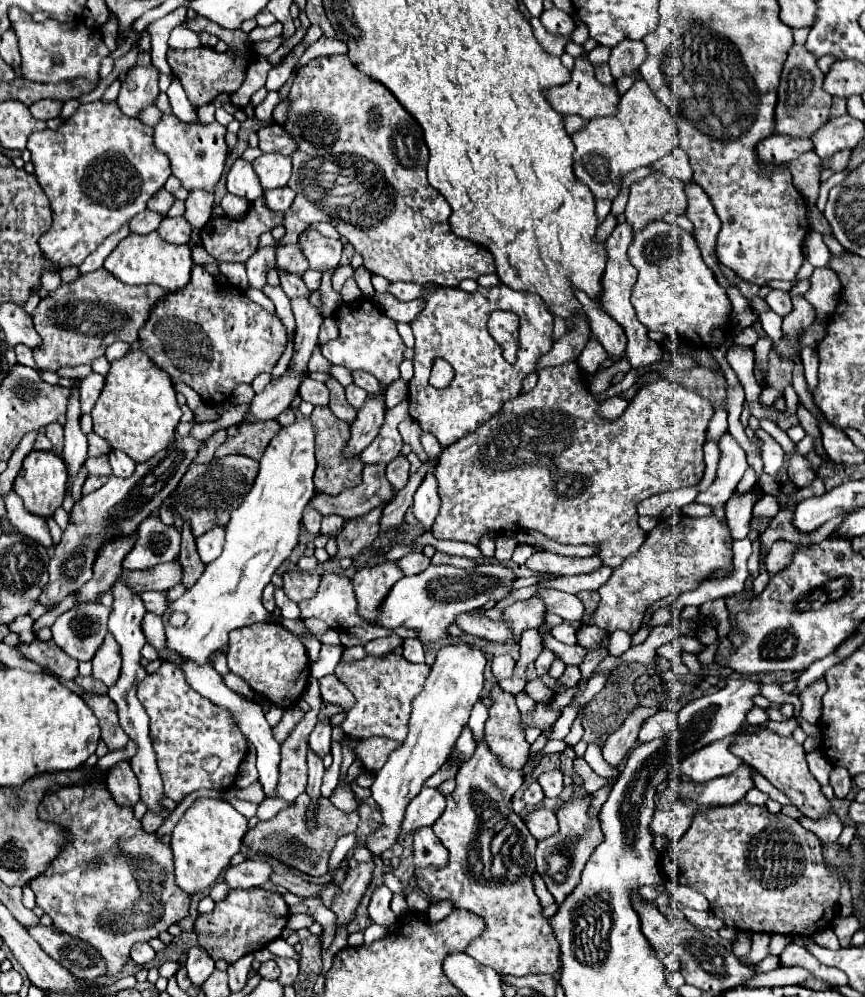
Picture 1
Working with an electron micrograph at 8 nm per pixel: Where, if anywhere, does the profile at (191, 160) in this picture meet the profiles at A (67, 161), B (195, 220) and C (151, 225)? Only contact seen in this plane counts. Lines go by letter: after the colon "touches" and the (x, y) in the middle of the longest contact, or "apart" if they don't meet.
A: touches (161, 152)
B: touches (202, 190)
C: apart

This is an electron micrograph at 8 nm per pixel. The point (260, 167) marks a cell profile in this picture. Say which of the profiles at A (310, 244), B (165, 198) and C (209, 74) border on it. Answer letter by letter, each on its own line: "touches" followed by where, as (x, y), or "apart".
A: apart
B: apart
C: apart

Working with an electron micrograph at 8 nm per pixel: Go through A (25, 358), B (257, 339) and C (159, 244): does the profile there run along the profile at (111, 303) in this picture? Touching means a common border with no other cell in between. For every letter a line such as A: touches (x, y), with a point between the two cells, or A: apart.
A: touches (33, 359)
B: touches (147, 317)
C: touches (133, 284)

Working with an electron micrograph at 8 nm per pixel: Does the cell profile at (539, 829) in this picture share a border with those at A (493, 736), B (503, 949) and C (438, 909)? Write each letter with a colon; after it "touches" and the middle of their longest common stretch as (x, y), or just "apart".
A: apart
B: touches (528, 829)
C: apart

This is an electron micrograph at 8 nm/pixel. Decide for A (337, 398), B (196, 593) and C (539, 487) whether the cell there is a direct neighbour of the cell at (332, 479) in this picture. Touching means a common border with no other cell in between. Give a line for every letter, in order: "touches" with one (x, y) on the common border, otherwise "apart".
A: touches (337, 415)
B: touches (314, 454)
C: apart

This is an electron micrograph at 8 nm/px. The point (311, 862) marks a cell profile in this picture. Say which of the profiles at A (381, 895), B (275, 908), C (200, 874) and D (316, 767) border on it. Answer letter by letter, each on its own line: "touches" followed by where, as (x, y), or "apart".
A: apart
B: apart
C: touches (243, 836)
D: touches (311, 797)

